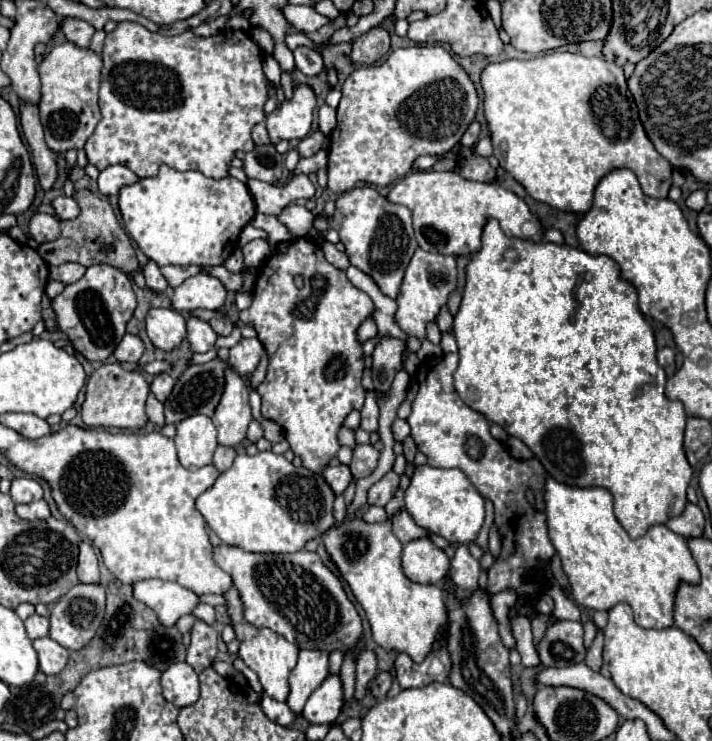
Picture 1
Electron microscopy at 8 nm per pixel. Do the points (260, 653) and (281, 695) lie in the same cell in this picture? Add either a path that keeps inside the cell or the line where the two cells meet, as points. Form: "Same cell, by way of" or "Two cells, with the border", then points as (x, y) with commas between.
Same cell, by way of (274, 673)

